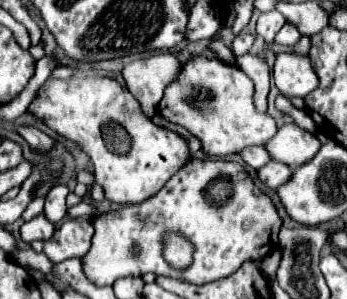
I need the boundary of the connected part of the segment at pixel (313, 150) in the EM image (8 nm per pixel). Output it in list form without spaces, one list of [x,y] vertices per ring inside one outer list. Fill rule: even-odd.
[[[287,123],[265,147],[275,161],[281,161],[295,169],[317,155],[321,141],[315,133],[309,133],[295,123]]]

